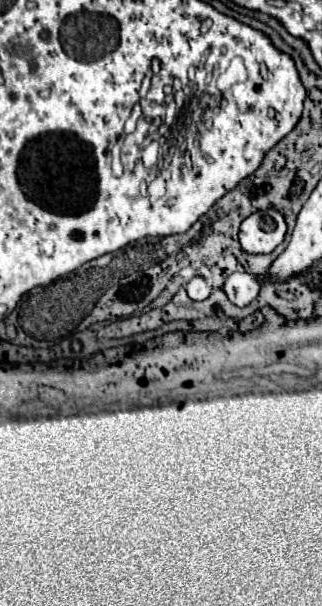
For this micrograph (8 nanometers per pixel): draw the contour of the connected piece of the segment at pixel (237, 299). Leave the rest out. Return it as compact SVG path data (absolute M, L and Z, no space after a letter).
M234 272L226 278L224 292L226 292L226 296L230 298L232 304L244 308L258 296L260 286L262 286L262 282L256 274L248 274L248 272L238 272L236 274Z

